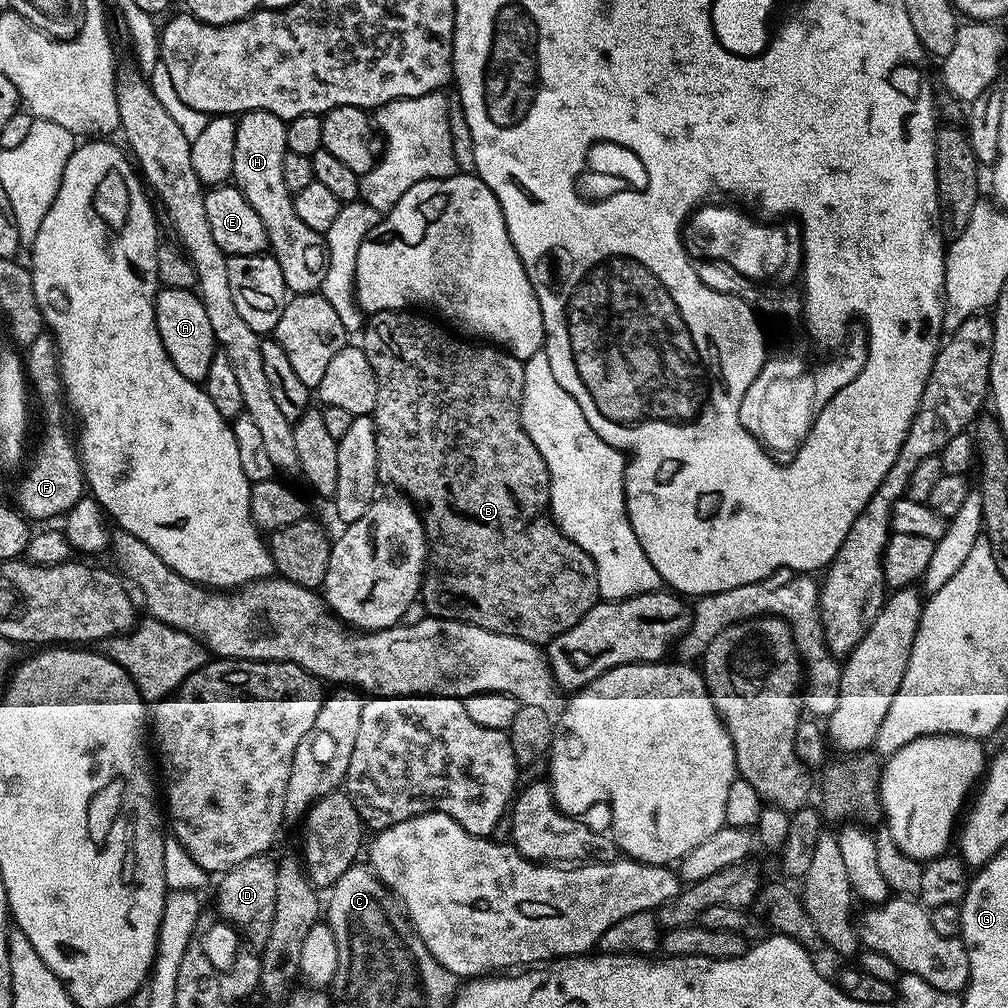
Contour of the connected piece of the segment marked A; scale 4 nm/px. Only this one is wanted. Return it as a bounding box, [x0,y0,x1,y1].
[154,288,218,382]

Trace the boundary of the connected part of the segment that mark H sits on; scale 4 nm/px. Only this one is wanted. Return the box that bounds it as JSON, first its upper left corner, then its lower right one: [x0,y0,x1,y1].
[232,111,328,294]

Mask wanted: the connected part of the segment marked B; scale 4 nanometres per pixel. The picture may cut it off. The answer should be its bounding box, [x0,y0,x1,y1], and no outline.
[362,310,601,645]

